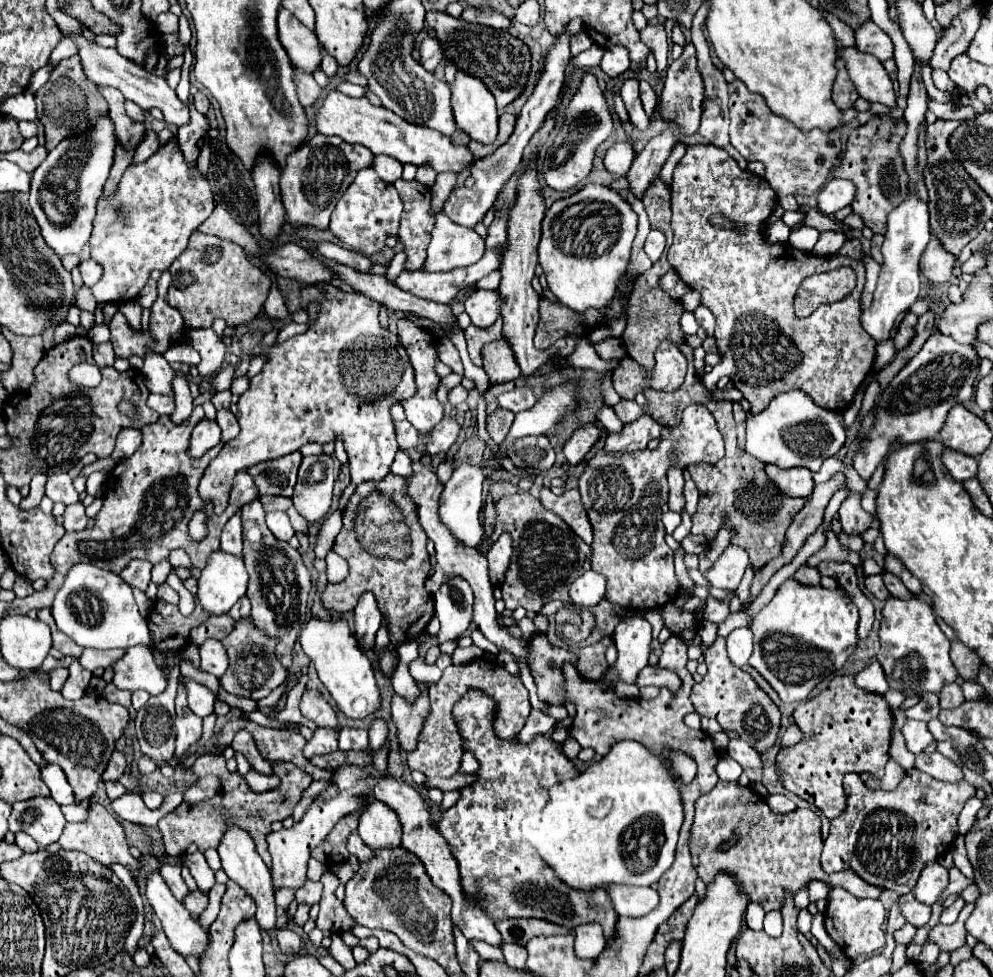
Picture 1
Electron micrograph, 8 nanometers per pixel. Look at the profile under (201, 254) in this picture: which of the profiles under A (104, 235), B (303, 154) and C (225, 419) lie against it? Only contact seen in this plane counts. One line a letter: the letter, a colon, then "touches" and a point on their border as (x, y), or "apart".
A: touches (183, 249)
B: apart
C: apart

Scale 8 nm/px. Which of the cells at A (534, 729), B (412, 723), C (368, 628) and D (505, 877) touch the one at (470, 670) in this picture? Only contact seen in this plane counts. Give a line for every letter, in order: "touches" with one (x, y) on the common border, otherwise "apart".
A: touches (524, 724)
B: touches (423, 721)
C: apart
D: touches (492, 722)

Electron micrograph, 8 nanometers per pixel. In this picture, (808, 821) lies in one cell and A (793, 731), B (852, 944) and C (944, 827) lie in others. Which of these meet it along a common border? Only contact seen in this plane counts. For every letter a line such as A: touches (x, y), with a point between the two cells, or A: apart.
A: apart
B: touches (853, 894)
C: touches (844, 869)

